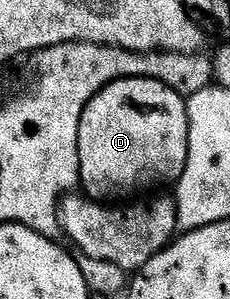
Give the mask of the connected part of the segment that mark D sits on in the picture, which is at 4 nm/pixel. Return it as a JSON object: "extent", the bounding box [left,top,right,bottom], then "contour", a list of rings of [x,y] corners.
{"extent":[77,75,189,203],"contour":[[[146,75],[120,77],[106,85],[92,99],[81,115],[77,135],[79,148],[79,183],[82,192],[93,201],[111,203],[116,199],[131,199],[142,189],[163,185],[166,181],[178,182],[185,171],[189,155],[189,115],[184,97],[165,83]]]}

